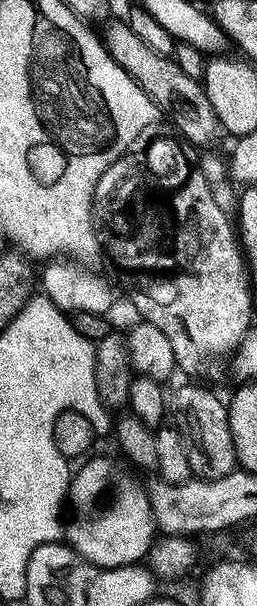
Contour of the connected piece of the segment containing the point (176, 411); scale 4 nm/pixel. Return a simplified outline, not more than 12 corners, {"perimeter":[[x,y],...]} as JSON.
{"perimeter":[[181,386],[167,414],[197,480],[238,469],[228,405]]}

